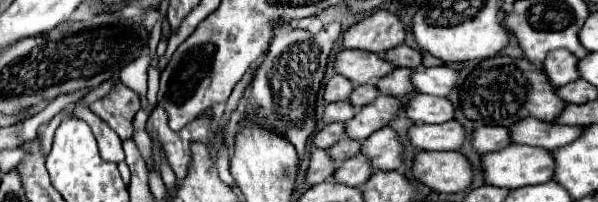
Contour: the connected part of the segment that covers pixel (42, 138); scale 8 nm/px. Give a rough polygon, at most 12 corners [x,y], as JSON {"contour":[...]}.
{"contour":[[71,108],[59,112],[53,120],[41,126],[41,150],[49,154],[53,132]]}

